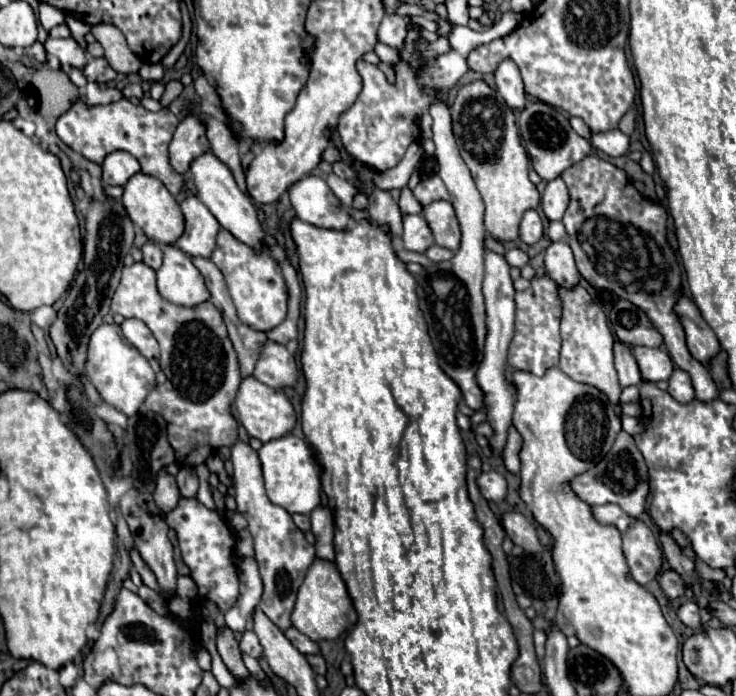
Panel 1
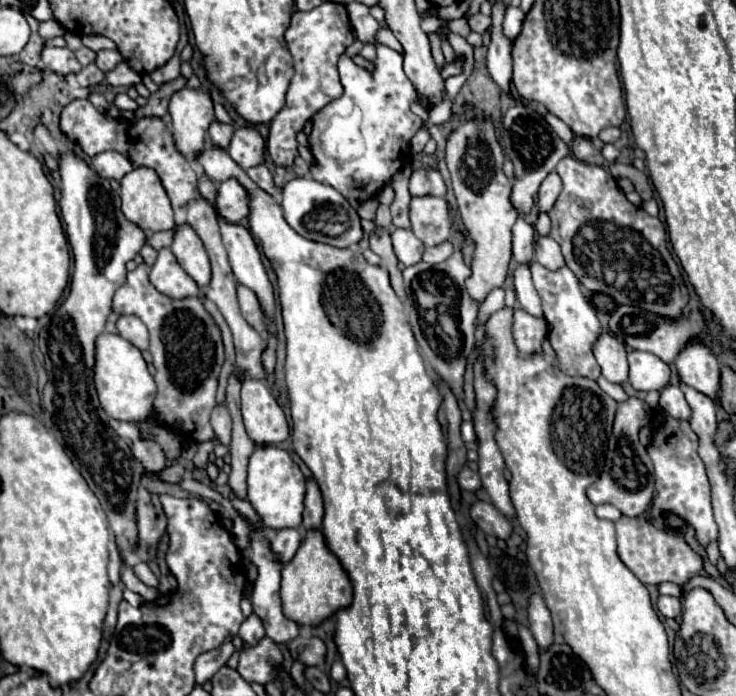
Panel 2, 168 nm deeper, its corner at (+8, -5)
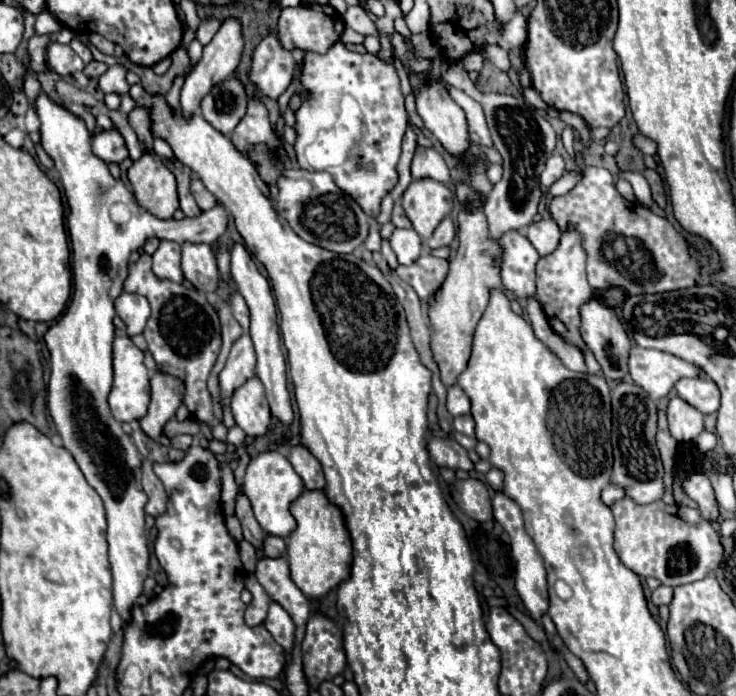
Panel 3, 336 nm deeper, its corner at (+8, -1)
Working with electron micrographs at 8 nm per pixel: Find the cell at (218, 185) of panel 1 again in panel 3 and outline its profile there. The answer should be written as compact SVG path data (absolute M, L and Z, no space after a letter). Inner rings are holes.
M236 244L232 248L232 278L238 286L238 292L244 296L248 308L250 308L250 336L256 348L256 376L262 380L264 388L266 388L266 398L270 404L270 412L272 418L278 420L282 426L290 426L294 422L294 412L292 412L292 404L290 404L290 392L286 386L286 360L282 354L282 342L280 342L280 330L278 330L278 314L276 314L276 302L270 290L268 280L258 272L252 256L246 252L246 248L242 244Z

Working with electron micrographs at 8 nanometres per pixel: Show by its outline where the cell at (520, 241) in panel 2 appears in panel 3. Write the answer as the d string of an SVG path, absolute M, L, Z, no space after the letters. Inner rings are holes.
M506 232L500 238L500 280L502 288L514 294L518 300L536 298L534 266L540 258L530 240L520 232Z

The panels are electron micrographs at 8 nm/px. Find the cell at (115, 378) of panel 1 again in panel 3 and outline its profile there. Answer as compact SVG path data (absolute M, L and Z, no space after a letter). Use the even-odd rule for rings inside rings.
M128 336L114 338L114 384L108 396L108 404L112 410L112 416L120 422L132 422L140 420L148 412L150 404L150 376L144 366L144 354L140 348L132 344Z

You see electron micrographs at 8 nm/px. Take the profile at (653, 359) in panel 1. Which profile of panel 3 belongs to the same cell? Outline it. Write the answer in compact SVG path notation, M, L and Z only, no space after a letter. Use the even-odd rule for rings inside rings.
M640 346L632 348L628 366L632 380L640 384L654 400L668 396L680 378L706 378L704 370L700 370L696 364L662 350Z

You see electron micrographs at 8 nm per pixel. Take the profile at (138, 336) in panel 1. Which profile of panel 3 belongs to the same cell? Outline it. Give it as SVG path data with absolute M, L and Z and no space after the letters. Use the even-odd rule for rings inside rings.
M122 292L116 300L114 300L114 306L116 306L116 314L124 320L126 324L126 334L128 336L136 336L136 334L142 334L144 326L146 326L146 320L150 316L150 306L148 306L148 300L144 296L136 296L136 294L128 294L128 292Z

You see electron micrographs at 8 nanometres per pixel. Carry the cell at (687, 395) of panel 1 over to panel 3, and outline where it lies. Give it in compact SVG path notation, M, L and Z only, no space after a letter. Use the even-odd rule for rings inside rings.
M676 396L668 404L668 426L678 442L690 442L704 430L704 414Z

